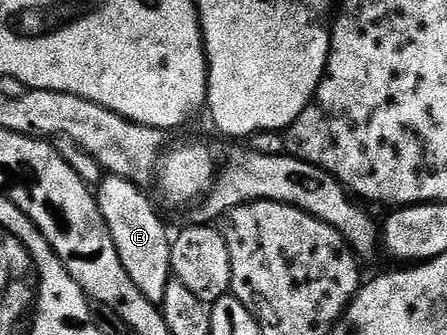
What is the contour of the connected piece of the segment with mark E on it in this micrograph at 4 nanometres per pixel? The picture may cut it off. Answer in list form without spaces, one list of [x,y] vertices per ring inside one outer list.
[[[112,175],[102,176],[95,187],[97,206],[111,231],[111,239],[115,239],[115,251],[119,251],[119,259],[123,259],[123,268],[131,275],[131,283],[135,283],[151,303],[160,306],[173,272],[171,233],[165,230],[152,199],[145,192],[135,182]]]

